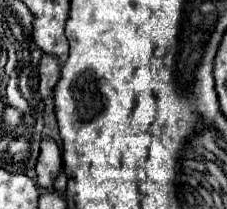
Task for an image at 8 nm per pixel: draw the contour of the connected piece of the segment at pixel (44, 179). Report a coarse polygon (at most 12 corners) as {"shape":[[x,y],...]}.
{"shape":[[42,138],[36,184],[52,190],[62,158],[52,138]]}

